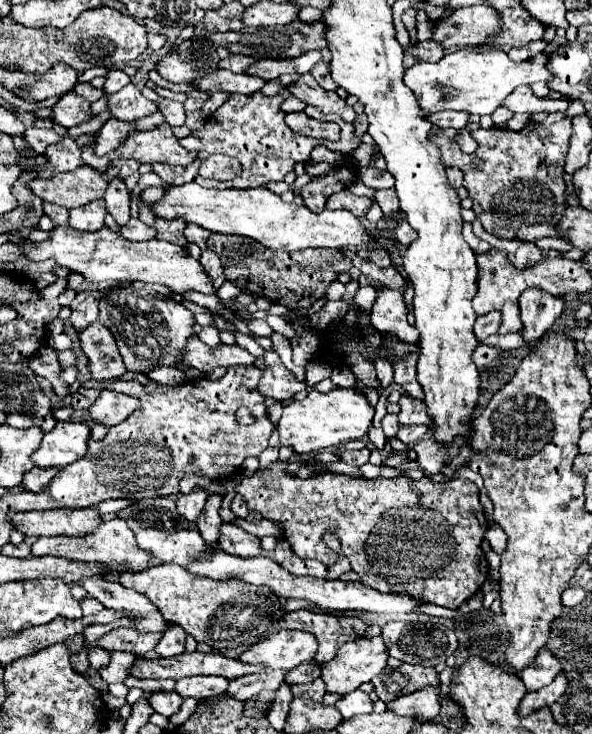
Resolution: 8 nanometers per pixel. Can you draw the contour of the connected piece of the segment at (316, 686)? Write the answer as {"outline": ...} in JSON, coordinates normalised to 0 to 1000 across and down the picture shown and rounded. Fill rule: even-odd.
{"outline":[[[535,924],[522,932],[495,932],[492,943],[495,943],[495,948],[508,948],[508,951],[519,951],[519,954],[542,956],[546,948],[549,948],[549,929],[542,924]]]}

